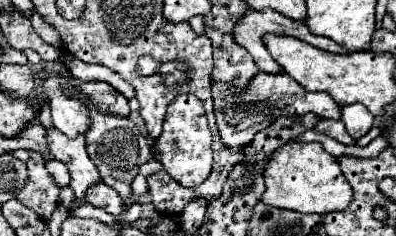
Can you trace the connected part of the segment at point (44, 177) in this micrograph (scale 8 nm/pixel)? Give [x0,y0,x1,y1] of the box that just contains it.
[18,152,60,220]

